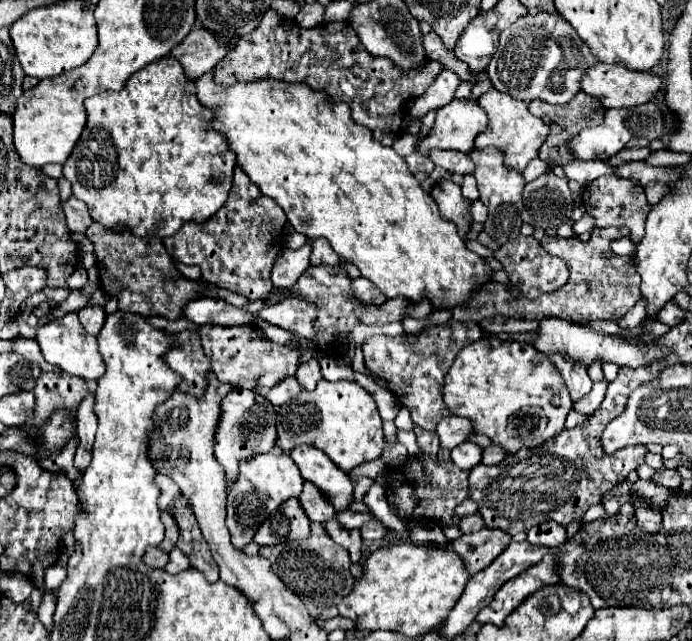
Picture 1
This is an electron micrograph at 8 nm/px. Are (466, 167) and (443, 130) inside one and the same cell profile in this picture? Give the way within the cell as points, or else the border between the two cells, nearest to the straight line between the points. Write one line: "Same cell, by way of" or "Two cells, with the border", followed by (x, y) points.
Two cells, with the border (429, 158), (430, 151), (432, 149), (454, 150), (469, 154)

